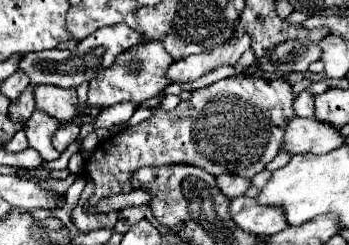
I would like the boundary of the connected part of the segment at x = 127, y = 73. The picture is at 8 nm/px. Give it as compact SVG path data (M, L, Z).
M158 41L142 43L134 49L128 49L120 53L120 57L116 57L112 67L100 71L98 77L90 81L88 105L104 109L116 103L142 103L146 99L152 99L158 93L162 93L164 87L168 85L168 79L164 79L164 73L172 63L174 63L172 57L164 51L164 47Z

